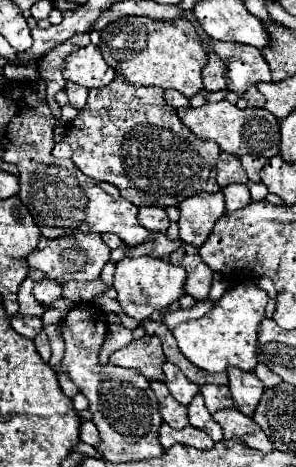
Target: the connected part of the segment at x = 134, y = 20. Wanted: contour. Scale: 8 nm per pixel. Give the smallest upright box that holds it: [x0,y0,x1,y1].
[99,16,207,97]

